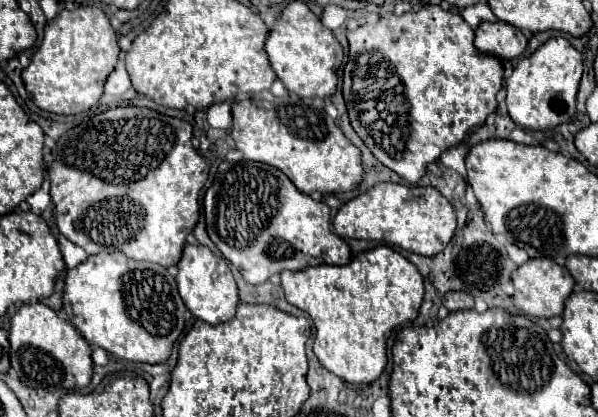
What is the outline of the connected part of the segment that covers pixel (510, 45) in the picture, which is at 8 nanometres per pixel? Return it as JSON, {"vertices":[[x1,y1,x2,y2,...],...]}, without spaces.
{"vertices":[[484,21,476,29,476,39,474,45,478,51,486,55,494,55,498,59,514,59,524,53,528,39,524,33,508,23,502,21]]}

